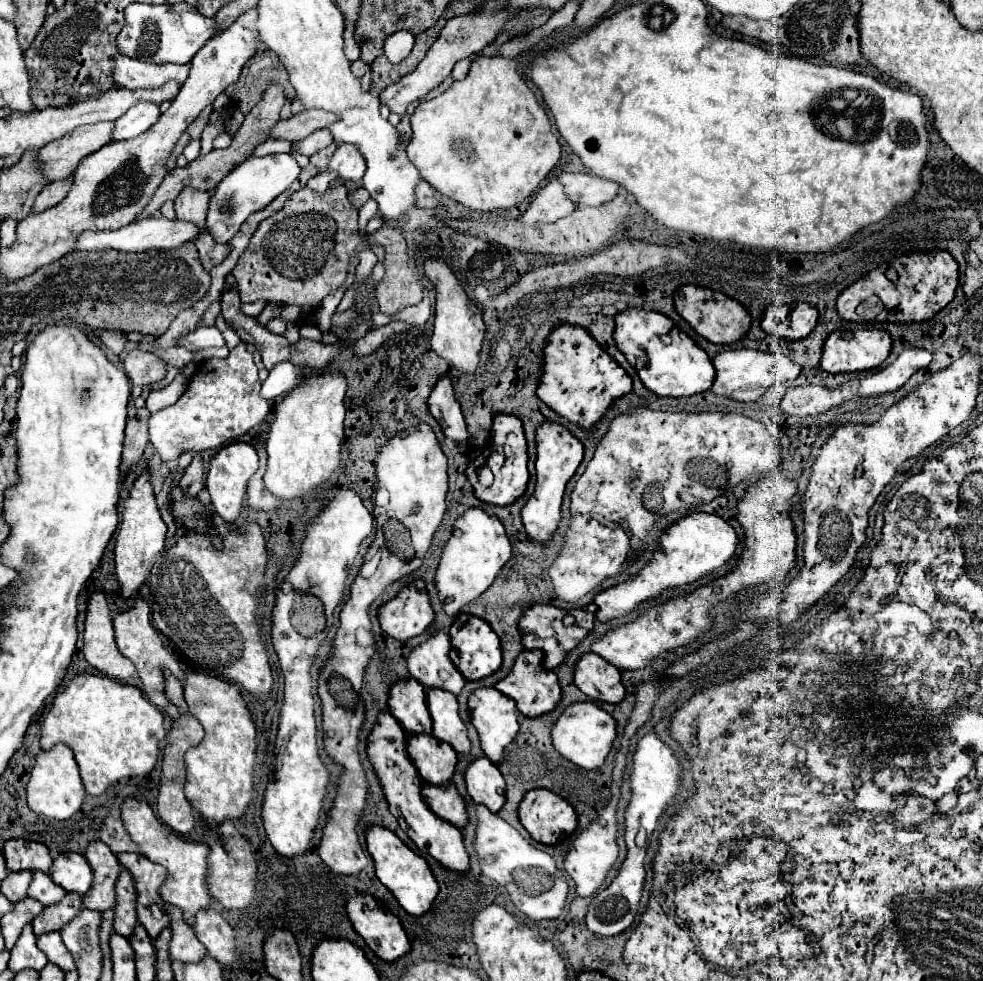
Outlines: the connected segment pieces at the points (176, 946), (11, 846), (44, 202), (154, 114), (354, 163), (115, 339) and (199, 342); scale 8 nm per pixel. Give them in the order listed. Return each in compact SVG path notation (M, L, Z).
M167 905L167 913L171 917L171 931L173 931L169 949L171 959L181 963L199 963L207 955L207 949L197 941L195 931L185 923L183 911L173 905Z
M7 841L5 843L5 861L9 871L43 871L49 873L53 859L49 849L43 843L35 841Z
M71 179L51 181L51 183L37 195L37 199L35 199L35 203L33 203L33 213L41 213L41 211L51 209L53 205L61 203L61 201L67 197L67 193L69 193L71 183L73 183Z
M137 101L133 109L129 109L125 115L121 115L115 121L115 131L113 131L113 141L123 141L123 139L133 139L147 131L161 115L161 109L153 101Z
M339 145L329 161L329 171L337 173L345 181L359 181L365 173L365 161L357 153L355 145Z
M93 330L93 333L97 335L102 343L116 355L121 353L119 352L119 347L124 349L125 343L127 342L126 334L118 331Z
M199 327L193 333L179 339L177 345L183 345L187 349L199 349L199 347L223 347L225 339L217 327Z

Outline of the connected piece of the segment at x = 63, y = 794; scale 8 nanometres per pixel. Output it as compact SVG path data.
M57 745L57 749L41 751L35 759L31 779L27 783L27 805L31 811L45 815L55 821L71 819L85 801L85 787L81 781L79 767L73 759L73 751L67 745Z

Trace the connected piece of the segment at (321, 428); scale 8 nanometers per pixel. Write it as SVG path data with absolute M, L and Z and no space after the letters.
M325 373L311 377L295 387L279 405L275 421L267 439L267 473L263 477L265 489L281 501L301 499L313 487L329 481L341 463L341 443L345 439L345 387L347 381L339 373Z

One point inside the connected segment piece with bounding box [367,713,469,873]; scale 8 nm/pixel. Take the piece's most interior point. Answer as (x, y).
(387, 749)

